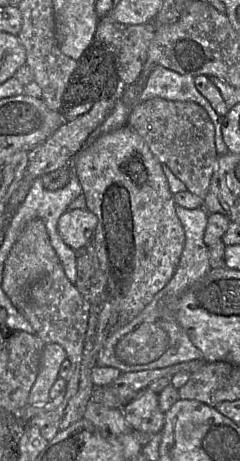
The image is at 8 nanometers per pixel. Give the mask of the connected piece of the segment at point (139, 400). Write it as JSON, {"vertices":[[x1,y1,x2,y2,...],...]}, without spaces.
{"vertices":[[142,390,123,408,128,424,136,431,146,434,161,432,165,423,165,413,159,408,158,393]]}

